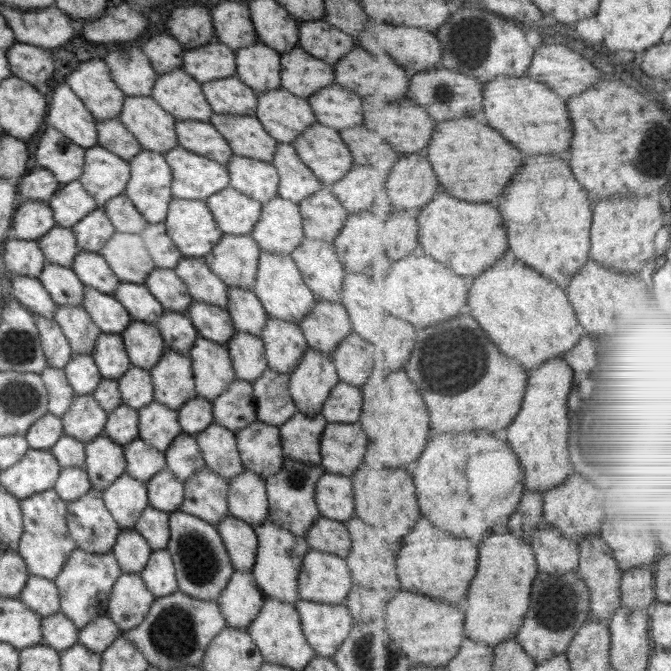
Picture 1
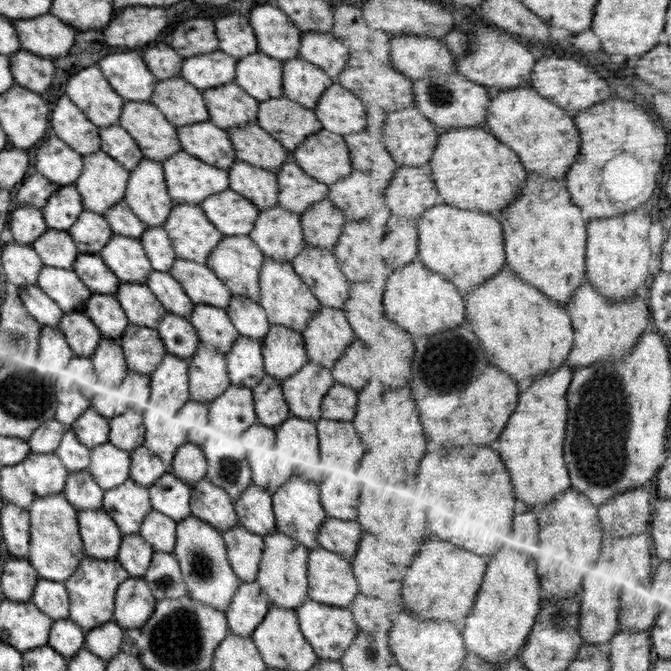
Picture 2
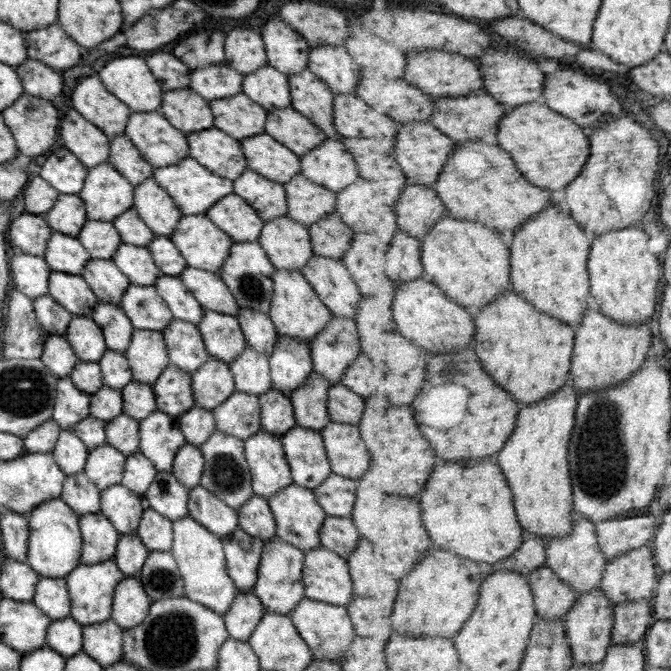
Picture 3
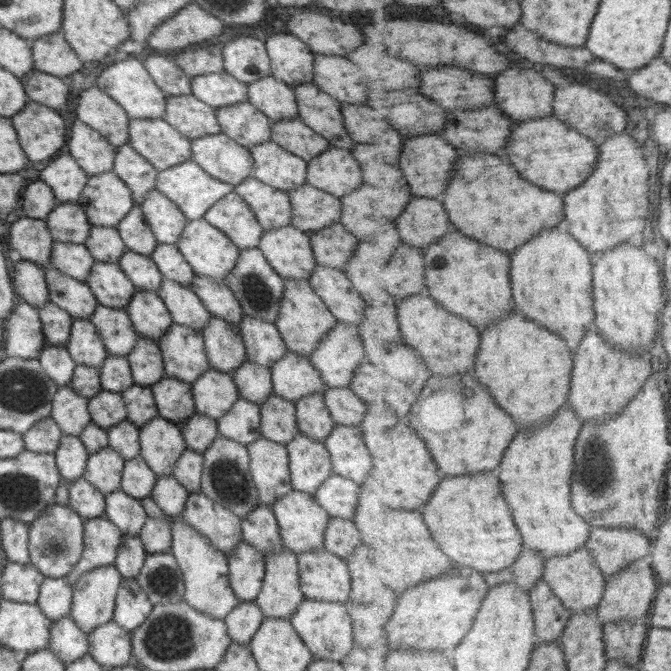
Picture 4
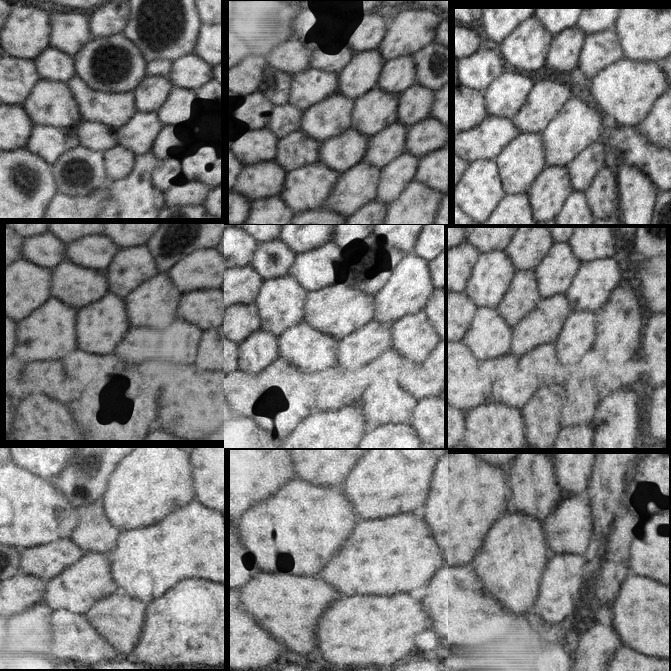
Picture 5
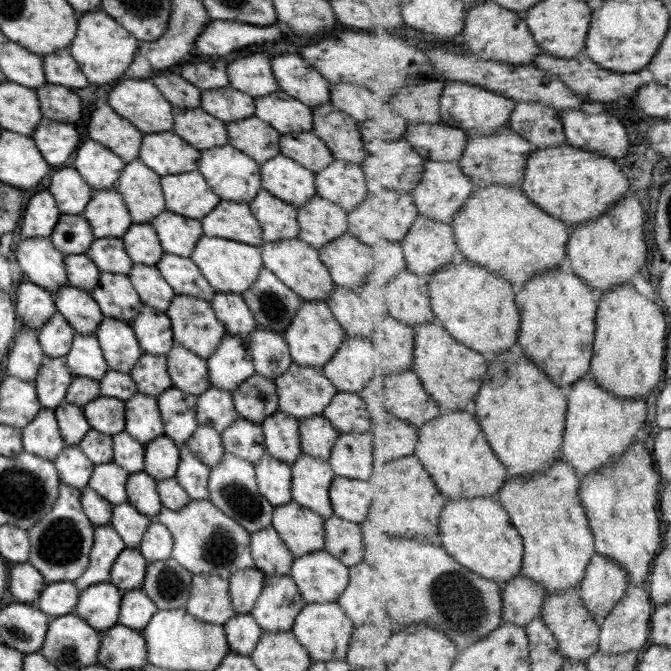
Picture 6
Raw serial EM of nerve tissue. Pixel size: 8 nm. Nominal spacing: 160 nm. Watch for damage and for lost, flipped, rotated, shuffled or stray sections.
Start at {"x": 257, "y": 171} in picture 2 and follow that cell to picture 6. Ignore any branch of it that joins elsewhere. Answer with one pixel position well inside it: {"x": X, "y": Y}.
{"x": 278, "y": 221}

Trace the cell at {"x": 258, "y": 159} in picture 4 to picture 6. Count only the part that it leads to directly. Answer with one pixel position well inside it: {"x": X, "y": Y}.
{"x": 285, "y": 179}

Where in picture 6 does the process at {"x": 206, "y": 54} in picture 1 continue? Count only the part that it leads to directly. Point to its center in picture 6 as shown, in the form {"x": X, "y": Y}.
{"x": 230, "y": 106}

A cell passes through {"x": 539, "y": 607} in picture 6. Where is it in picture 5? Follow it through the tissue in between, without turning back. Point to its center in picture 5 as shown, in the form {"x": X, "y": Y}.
{"x": 94, "y": 535}

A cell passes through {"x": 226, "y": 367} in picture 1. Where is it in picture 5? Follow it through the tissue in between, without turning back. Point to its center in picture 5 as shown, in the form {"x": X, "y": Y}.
{"x": 271, "y": 217}

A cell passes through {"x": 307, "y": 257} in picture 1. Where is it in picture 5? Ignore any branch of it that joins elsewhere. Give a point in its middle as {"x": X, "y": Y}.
{"x": 362, "y": 344}

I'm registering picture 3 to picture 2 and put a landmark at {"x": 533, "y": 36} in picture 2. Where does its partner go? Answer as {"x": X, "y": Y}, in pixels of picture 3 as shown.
{"x": 537, "y": 38}

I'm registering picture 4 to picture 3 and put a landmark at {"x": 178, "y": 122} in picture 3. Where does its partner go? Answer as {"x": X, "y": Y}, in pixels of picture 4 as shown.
{"x": 178, "y": 122}

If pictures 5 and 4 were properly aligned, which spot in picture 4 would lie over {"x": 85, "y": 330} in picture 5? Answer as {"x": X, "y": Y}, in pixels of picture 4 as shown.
{"x": 325, "y": 592}

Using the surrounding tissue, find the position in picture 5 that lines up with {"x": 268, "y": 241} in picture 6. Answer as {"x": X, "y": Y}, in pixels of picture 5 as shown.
{"x": 422, "y": 264}

